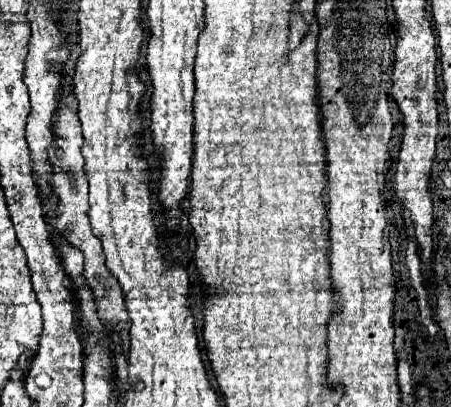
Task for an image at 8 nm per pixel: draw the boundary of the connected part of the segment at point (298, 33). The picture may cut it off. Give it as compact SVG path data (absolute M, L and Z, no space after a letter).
M293 16L291 18L291 48L295 48L299 44L299 40L303 38L303 34L307 32L307 24L301 16Z

